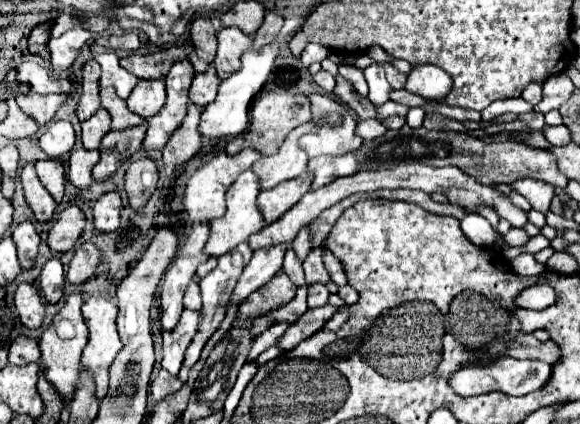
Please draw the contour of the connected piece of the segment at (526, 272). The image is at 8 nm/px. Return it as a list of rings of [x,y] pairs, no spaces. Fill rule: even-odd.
[[[521,254],[515,260],[511,260],[513,272],[517,272],[519,276],[539,276],[547,270],[545,264],[539,264],[533,260],[533,254]]]

